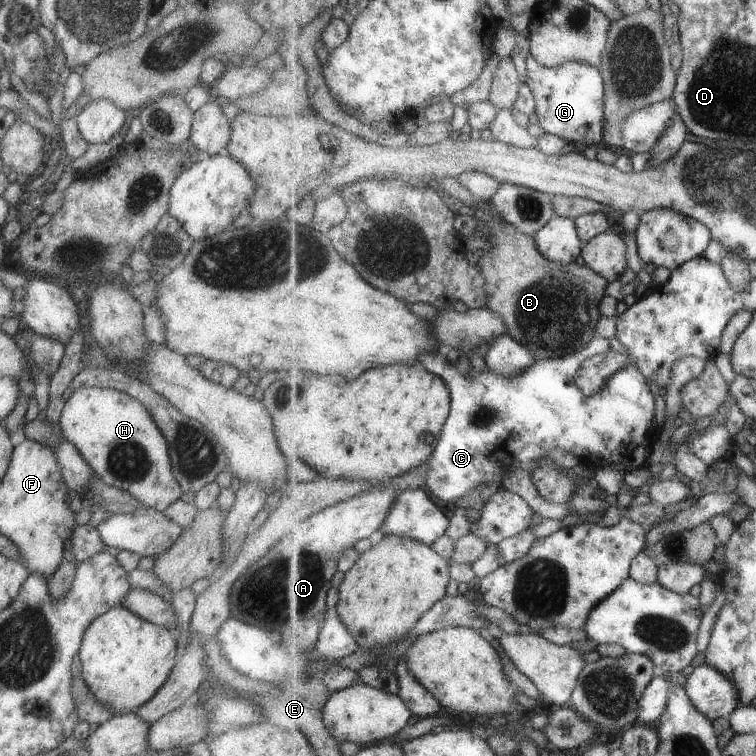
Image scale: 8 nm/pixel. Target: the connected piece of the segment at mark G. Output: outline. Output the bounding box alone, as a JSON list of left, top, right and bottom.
[527,54,607,146]

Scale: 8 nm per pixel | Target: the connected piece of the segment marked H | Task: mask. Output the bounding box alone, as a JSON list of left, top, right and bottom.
[59,387,182,512]

